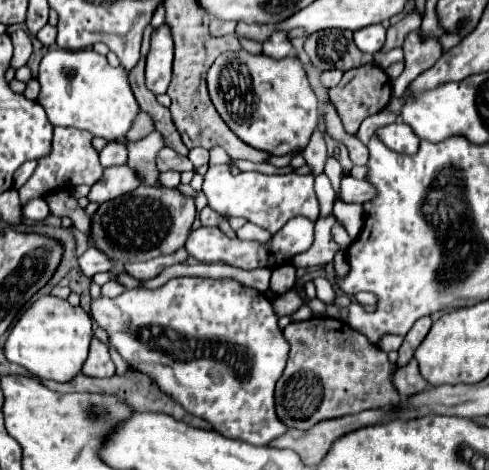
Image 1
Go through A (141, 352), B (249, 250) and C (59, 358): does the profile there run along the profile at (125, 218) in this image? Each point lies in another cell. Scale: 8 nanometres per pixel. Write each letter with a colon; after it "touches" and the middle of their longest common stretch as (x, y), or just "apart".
A: apart
B: touches (187, 237)
C: apart

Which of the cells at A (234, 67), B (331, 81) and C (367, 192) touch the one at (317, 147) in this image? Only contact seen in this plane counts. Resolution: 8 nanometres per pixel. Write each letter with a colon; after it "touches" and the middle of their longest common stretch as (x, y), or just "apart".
A: touches (307, 141)
B: apart
C: apart

